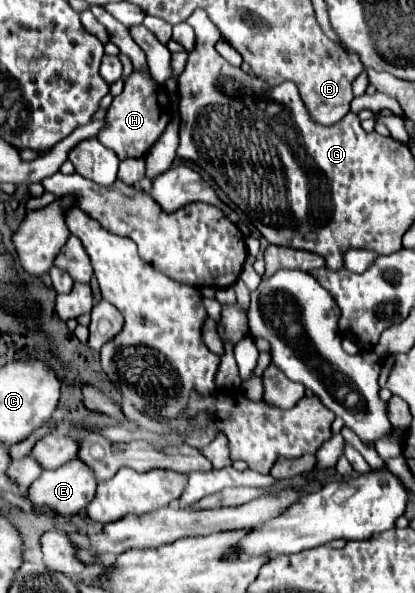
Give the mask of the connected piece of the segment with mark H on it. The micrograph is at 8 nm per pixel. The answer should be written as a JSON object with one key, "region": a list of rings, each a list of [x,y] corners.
{"region":[[[131,73],[131,77],[125,81],[123,93],[113,99],[105,115],[105,127],[99,131],[97,139],[109,149],[113,149],[119,159],[143,157],[161,137],[169,121],[169,97],[163,85],[155,83],[147,73]]]}

